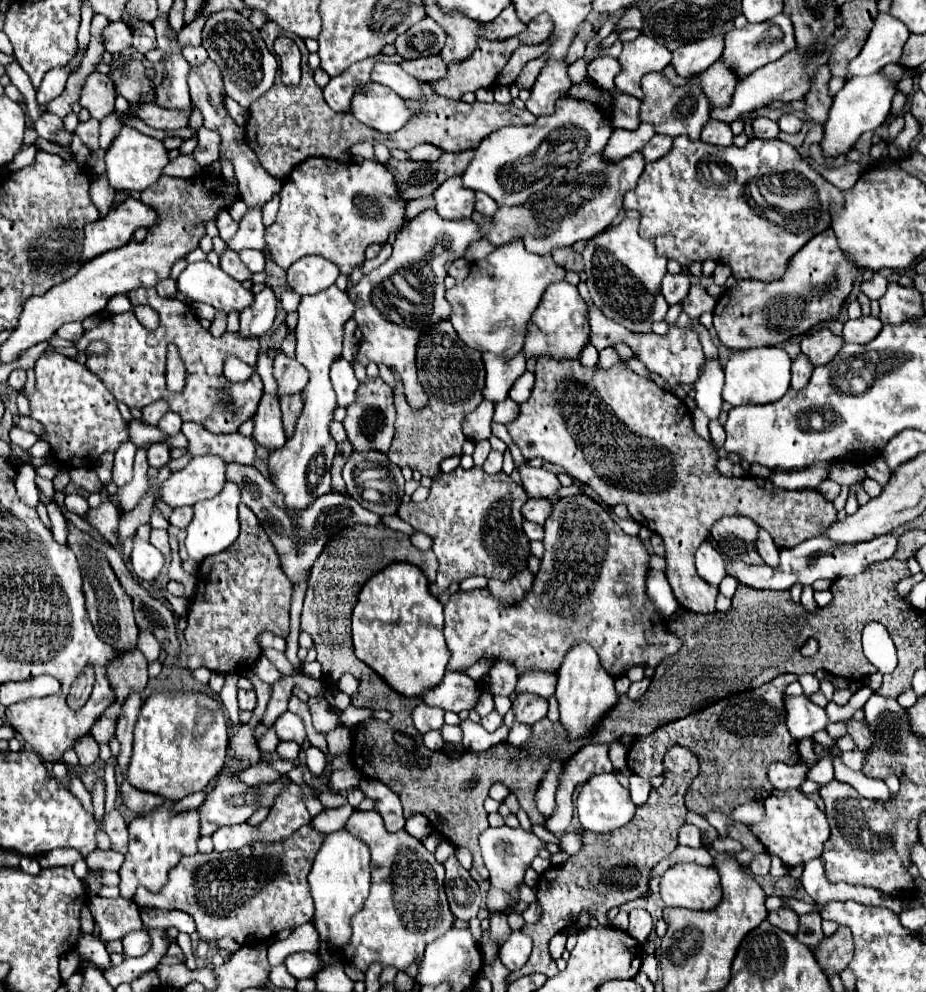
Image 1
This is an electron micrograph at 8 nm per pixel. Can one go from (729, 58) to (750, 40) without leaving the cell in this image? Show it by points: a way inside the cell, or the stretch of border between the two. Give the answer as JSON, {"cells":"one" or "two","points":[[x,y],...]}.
{"cells":"one","points":[[745,37]]}

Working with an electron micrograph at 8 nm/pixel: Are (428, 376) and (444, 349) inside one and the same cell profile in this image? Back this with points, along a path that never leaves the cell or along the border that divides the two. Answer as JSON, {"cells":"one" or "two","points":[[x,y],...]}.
{"cells":"one","points":[[431,360]]}

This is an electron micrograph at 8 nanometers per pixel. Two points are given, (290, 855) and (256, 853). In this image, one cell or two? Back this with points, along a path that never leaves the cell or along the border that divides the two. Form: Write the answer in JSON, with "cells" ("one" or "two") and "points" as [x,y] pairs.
{"cells":"one","points":[[273,852]]}

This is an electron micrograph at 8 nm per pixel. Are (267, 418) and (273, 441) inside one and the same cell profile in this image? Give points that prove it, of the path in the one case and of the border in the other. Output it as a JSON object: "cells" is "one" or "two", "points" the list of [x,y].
{"cells":"one","points":[[271,430]]}

